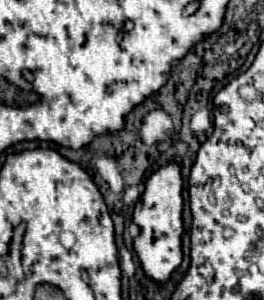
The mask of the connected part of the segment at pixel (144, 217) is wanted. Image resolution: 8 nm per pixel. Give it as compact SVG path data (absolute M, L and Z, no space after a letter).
M168 164L148 178L146 192L134 208L134 222L140 228L140 234L134 238L134 252L146 276L158 284L168 282L172 272L182 264L182 204L180 166Z

